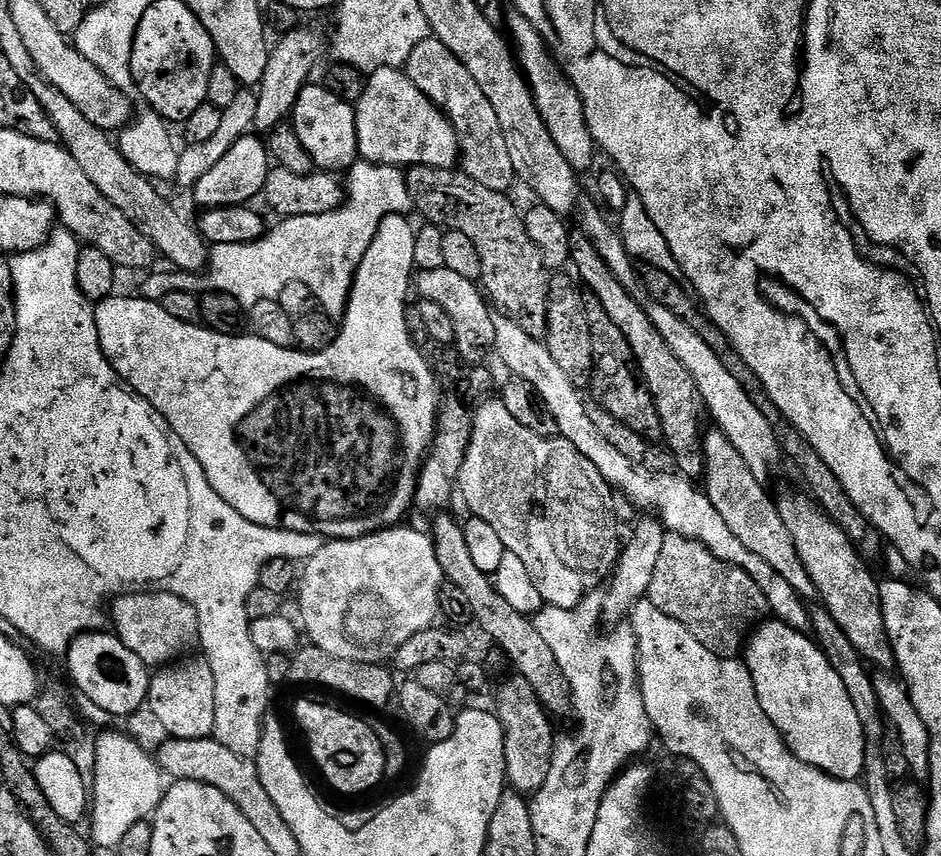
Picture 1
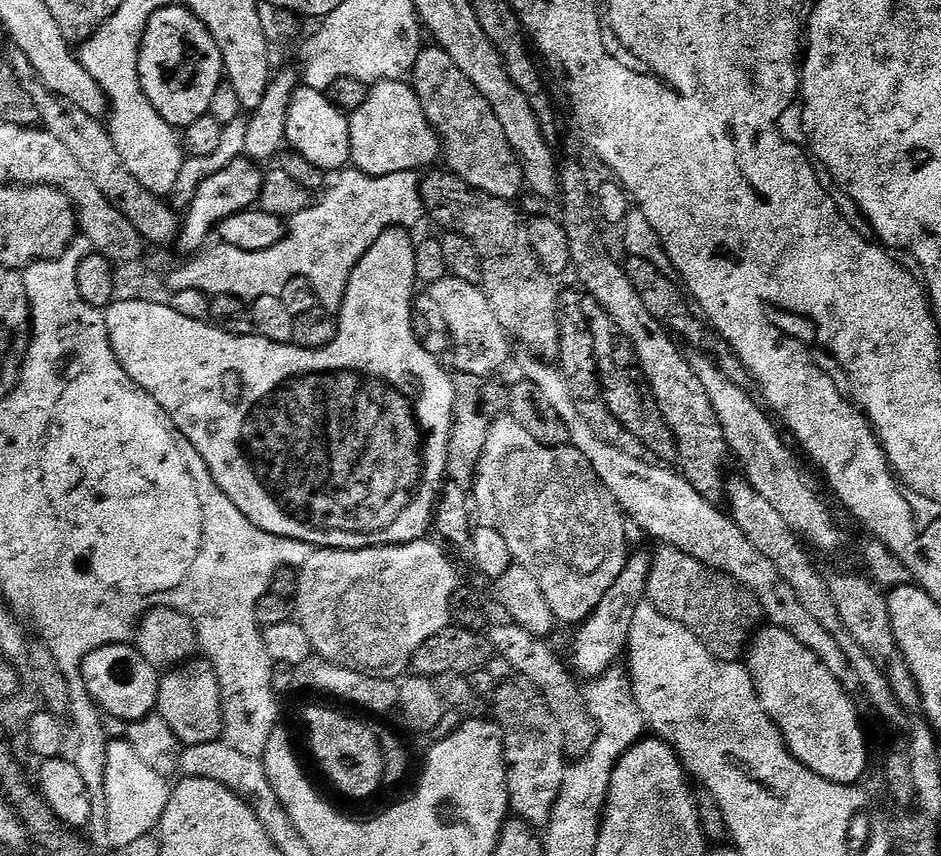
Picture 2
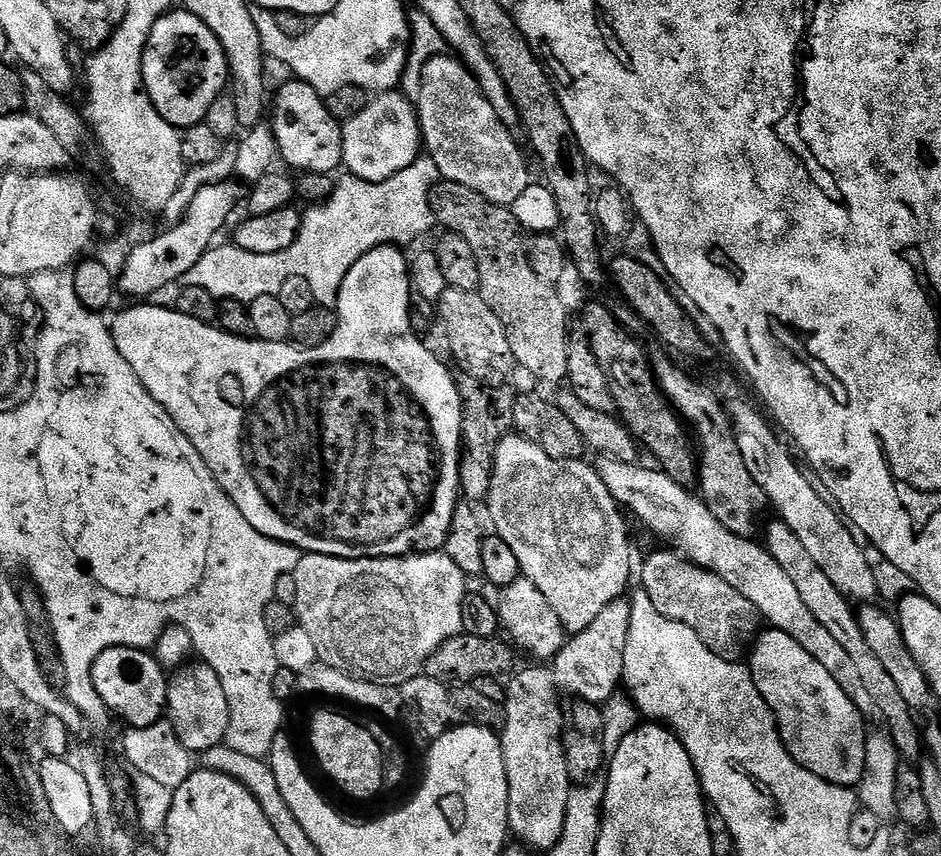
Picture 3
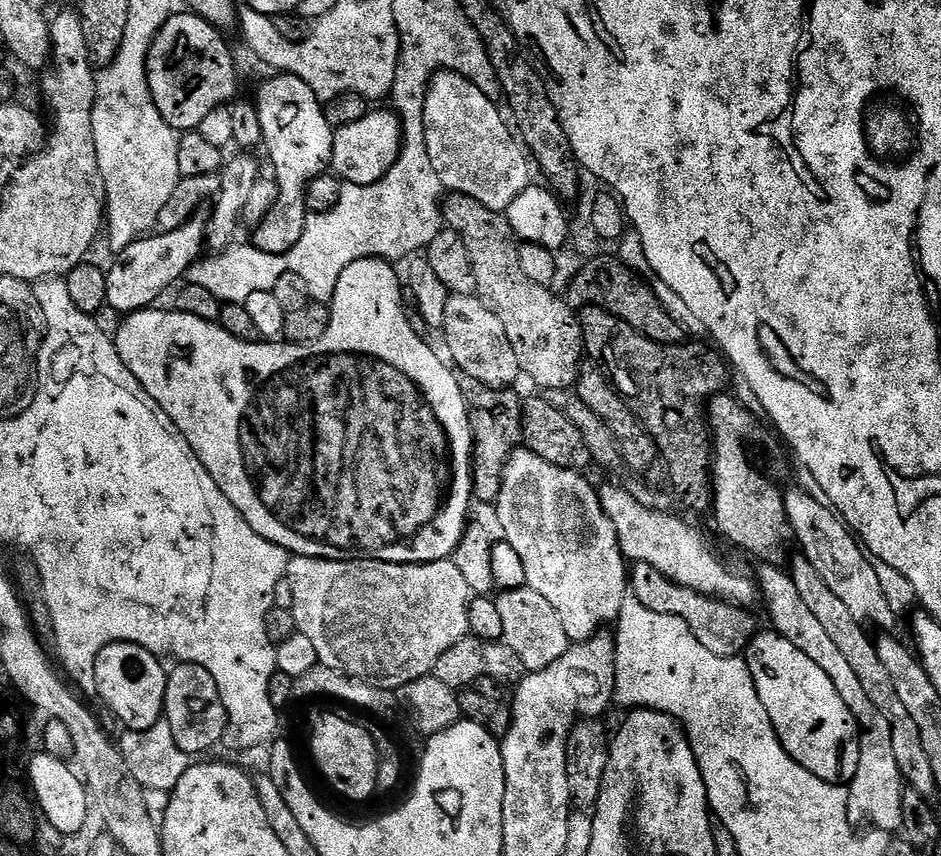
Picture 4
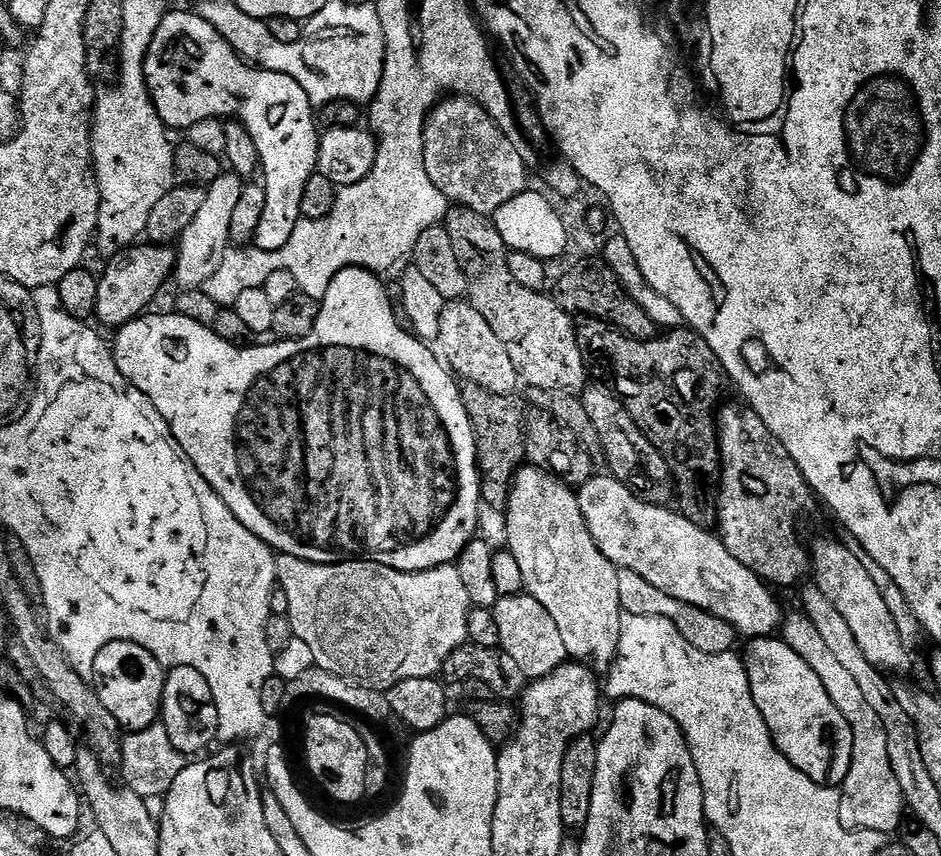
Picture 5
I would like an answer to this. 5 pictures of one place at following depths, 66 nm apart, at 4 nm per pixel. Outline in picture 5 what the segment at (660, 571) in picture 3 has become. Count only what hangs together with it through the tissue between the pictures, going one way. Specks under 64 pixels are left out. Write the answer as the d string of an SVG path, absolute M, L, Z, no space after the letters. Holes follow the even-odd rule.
M634 570L620 572L618 582L620 594L620 607L628 616L661 616L678 626L678 630L698 650L706 654L721 656L723 652L733 651L737 646L738 631L735 625L702 610L698 606L690 606L686 602L678 602L678 598L670 598L670 594L664 594L658 590L658 586L652 586L650 582Z

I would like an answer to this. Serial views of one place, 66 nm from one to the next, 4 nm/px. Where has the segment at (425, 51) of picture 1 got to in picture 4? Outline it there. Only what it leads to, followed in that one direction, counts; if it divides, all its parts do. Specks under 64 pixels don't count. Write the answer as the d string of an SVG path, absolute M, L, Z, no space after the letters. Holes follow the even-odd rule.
M441 70L428 83L424 99L424 141L441 189L466 194L490 210L507 213L510 202L530 186L530 157L496 107L497 101L482 94L473 80Z

